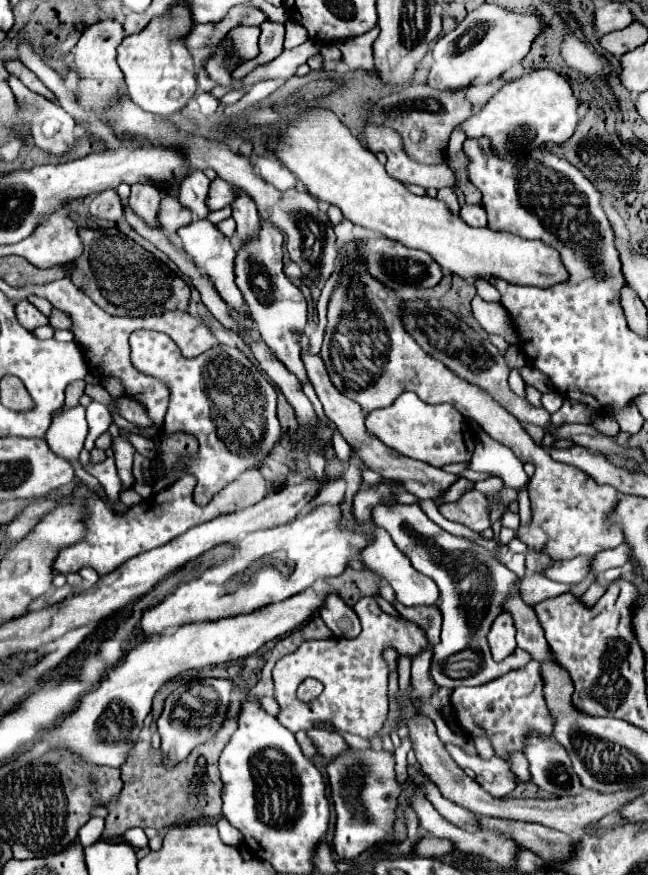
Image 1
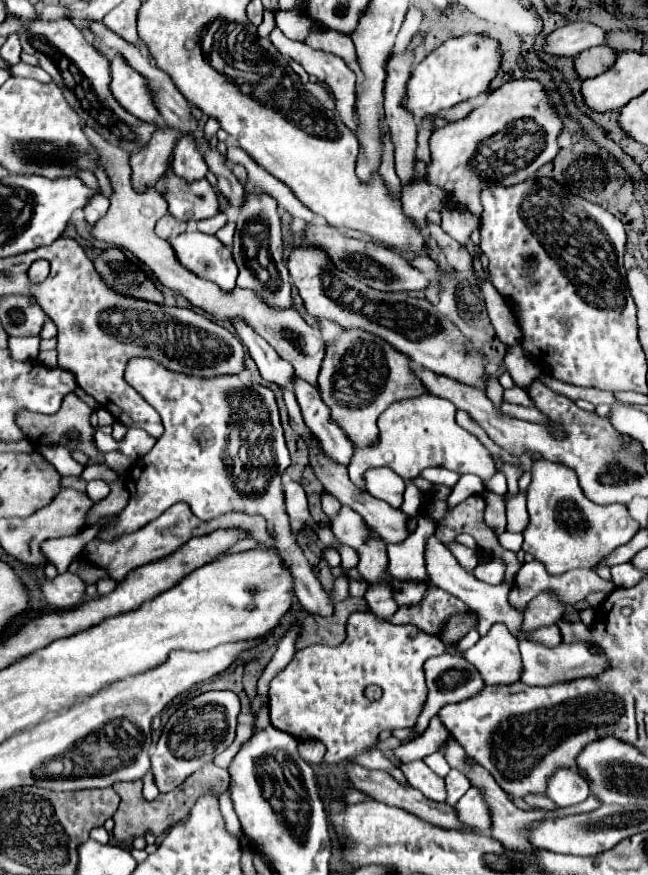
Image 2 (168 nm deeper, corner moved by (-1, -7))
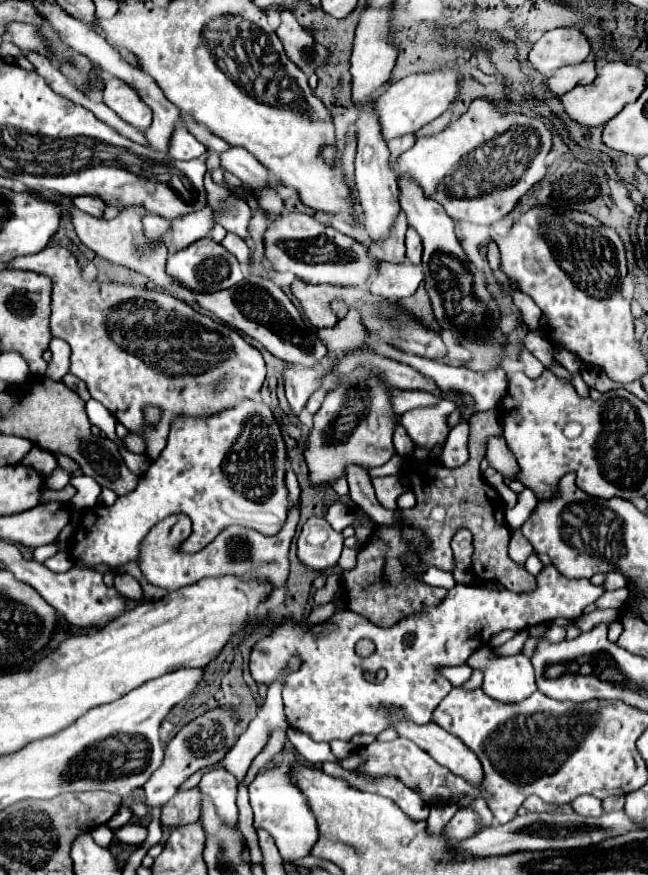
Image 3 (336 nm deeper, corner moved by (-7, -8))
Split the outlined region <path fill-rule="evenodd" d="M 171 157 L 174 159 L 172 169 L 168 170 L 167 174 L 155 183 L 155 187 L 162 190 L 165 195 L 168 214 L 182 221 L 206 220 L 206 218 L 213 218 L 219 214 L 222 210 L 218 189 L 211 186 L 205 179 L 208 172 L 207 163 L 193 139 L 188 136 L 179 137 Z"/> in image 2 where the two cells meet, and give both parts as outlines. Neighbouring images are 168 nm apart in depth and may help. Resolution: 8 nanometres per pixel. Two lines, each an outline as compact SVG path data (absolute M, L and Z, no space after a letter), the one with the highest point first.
M179 137L171 157L174 159L171 171L178 179L186 183L196 183L205 179L208 172L207 163L190 137Z
M168 170L164 177L155 183L162 190L168 205L168 214L177 220L206 220L221 212L218 189L207 179L196 183L186 183Z

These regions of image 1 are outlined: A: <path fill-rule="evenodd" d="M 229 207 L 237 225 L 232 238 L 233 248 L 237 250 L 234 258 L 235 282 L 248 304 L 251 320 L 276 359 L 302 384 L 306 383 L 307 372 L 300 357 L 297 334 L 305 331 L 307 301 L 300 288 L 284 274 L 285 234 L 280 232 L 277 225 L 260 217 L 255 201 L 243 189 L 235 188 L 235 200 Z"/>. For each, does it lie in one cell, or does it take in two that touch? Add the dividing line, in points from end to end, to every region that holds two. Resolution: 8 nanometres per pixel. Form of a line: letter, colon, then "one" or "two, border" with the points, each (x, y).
A: two, border (261, 218), (257, 234), (248, 242), (242, 244), (237, 250)

